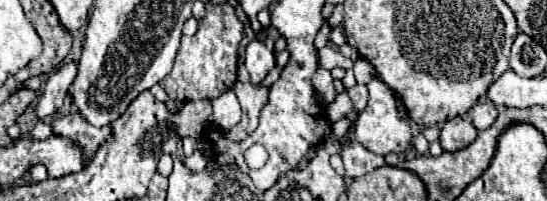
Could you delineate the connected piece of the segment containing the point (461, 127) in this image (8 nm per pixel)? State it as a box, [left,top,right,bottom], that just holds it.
[440,116,478,152]

